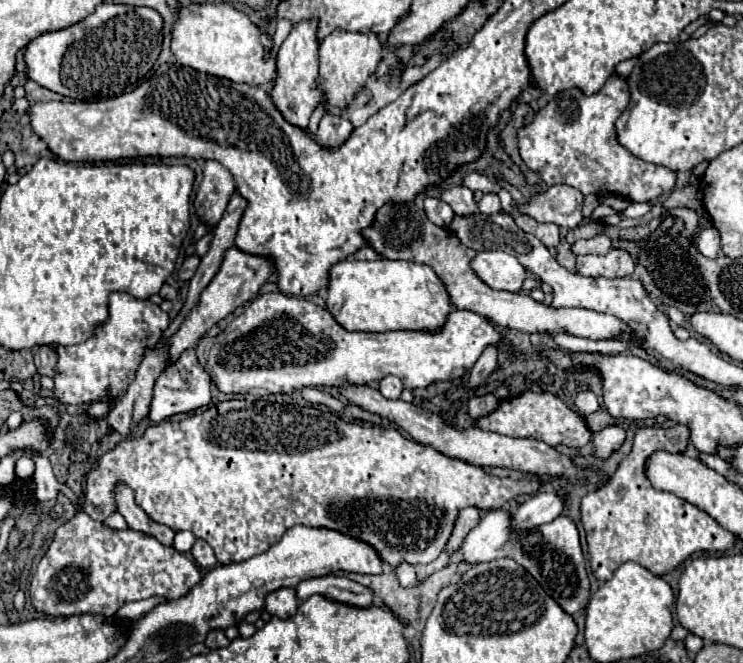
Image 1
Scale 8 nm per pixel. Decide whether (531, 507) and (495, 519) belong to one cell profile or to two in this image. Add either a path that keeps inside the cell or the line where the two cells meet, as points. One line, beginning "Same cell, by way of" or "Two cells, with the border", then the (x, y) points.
Two cells, with the border (511, 516), (511, 529), (515, 533), (520, 533), (535, 530), (544, 524), (549, 524), (562, 515)

